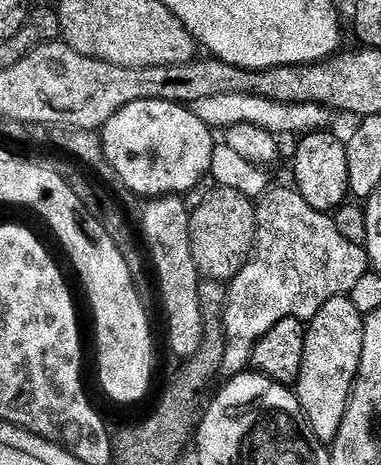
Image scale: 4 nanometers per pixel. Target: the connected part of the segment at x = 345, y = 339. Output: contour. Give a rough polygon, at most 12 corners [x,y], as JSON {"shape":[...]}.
{"shape":[[349,295],[309,320],[296,384],[333,444],[362,362],[364,316]]}

